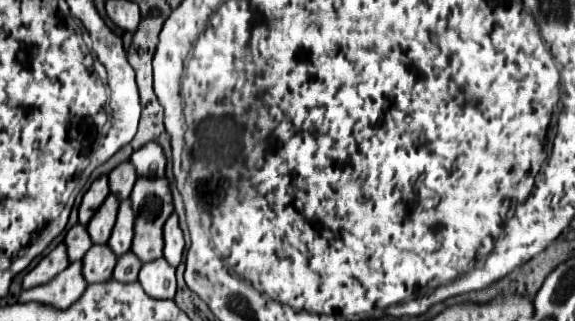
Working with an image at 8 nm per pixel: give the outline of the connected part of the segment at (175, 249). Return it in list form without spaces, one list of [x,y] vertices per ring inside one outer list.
[[[173,213],[165,227],[163,227],[163,239],[165,239],[165,249],[163,249],[163,257],[167,259],[167,263],[171,267],[177,267],[181,263],[181,257],[183,257],[183,247],[185,247],[185,241],[183,241],[183,231],[179,229],[179,221],[177,221],[177,215]]]

